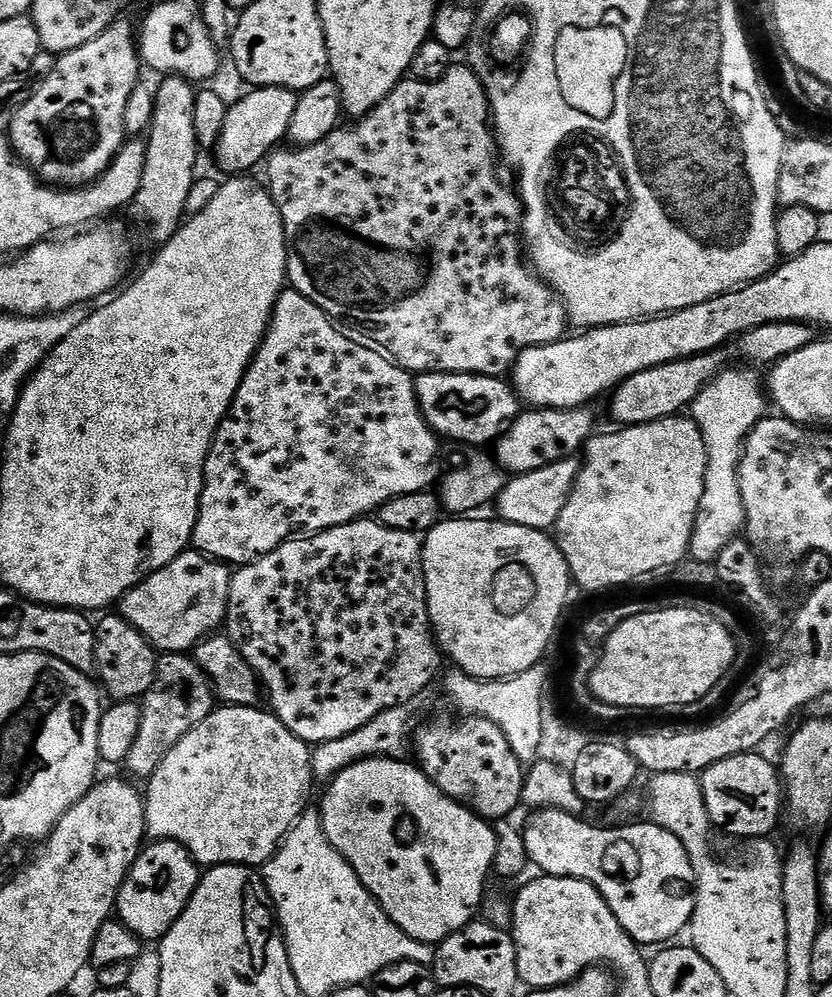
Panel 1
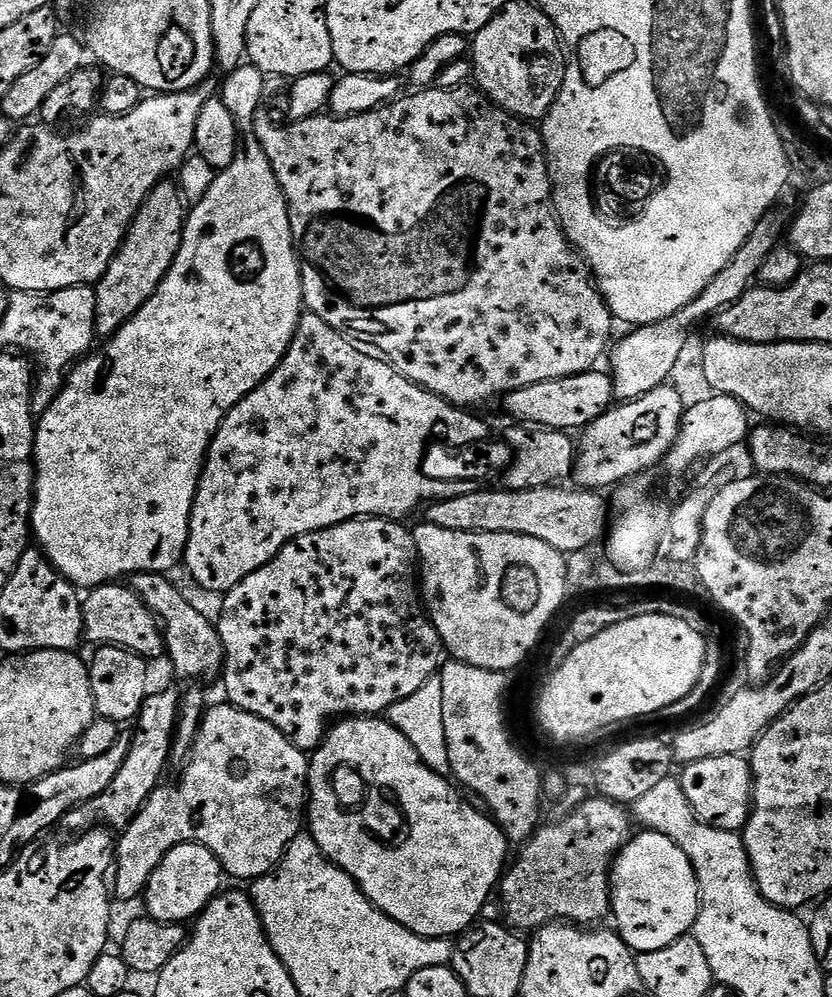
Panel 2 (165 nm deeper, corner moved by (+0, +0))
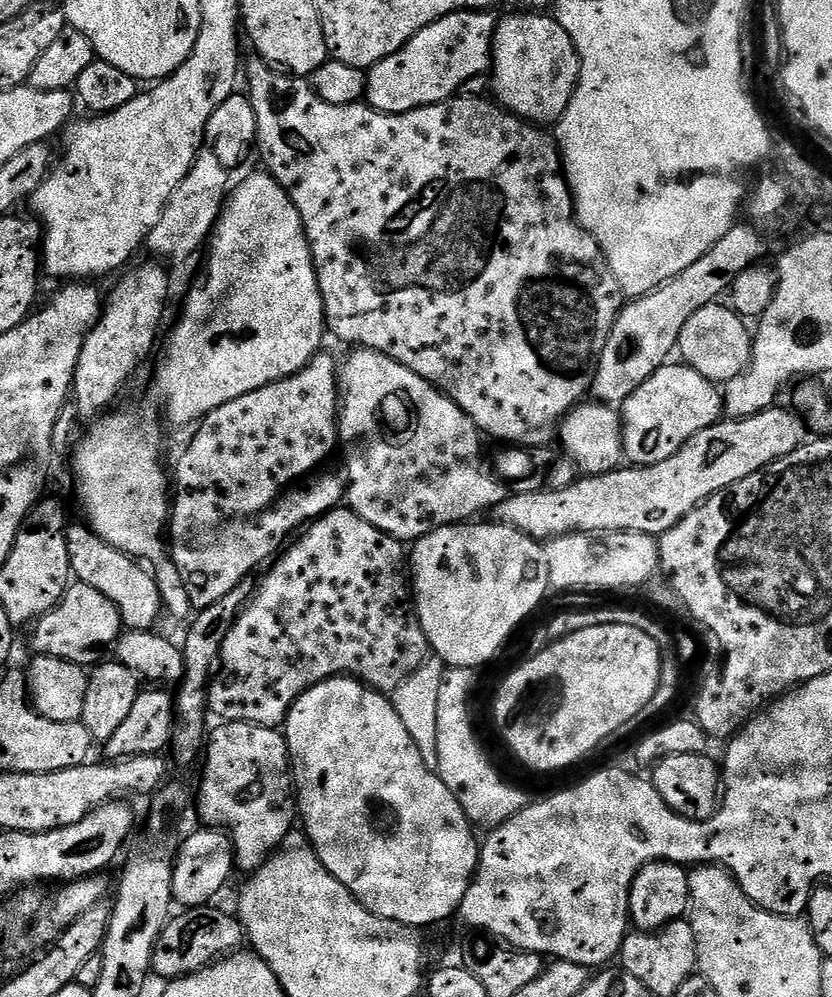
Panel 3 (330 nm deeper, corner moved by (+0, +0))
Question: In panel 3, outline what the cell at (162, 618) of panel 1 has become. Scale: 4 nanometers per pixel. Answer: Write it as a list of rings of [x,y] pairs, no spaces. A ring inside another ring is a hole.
[[[79,582],[68,585],[66,594],[54,606],[54,610],[46,613],[41,620],[35,621],[32,632],[32,648],[36,656],[49,656],[50,658],[62,658],[66,662],[74,662],[81,666],[95,666],[101,663],[104,651],[111,649],[122,635],[124,620],[120,617],[118,606],[106,598],[106,594],[94,590],[94,586],[86,586]]]

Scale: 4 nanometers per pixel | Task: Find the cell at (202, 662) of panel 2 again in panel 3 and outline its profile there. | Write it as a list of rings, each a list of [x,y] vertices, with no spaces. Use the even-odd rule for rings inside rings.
[[[83,523],[76,524],[67,529],[68,534],[68,549],[70,550],[70,566],[72,567],[72,575],[75,577],[77,581],[81,584],[85,584],[86,586],[94,586],[94,590],[98,590],[101,594],[106,594],[106,598],[110,598],[112,602],[116,606],[118,606],[118,610],[120,611],[120,617],[124,620],[124,628],[134,631],[134,632],[151,632],[153,629],[157,627],[156,623],[160,620],[160,612],[162,616],[162,609],[165,607],[164,597],[162,595],[162,584],[159,579],[156,580],[151,576],[150,573],[147,572],[145,565],[143,563],[137,562],[133,557],[127,556],[125,552],[119,552],[117,548],[107,543],[107,541],[103,540],[97,532],[93,532],[91,528],[85,526]]]

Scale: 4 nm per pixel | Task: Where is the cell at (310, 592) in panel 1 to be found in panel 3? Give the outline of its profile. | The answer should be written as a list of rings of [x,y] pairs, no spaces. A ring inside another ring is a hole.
[[[337,506],[325,516],[321,516],[319,520],[312,521],[307,525],[304,534],[305,536],[292,549],[289,547],[271,565],[273,568],[268,577],[261,582],[260,588],[258,584],[252,599],[245,604],[244,611],[236,617],[230,634],[226,634],[226,642],[222,642],[218,675],[211,681],[208,692],[208,707],[211,715],[221,716],[219,718],[221,721],[250,722],[267,728],[276,728],[288,719],[288,711],[303,692],[310,690],[316,684],[321,684],[323,680],[332,679],[333,676],[351,676],[363,680],[368,687],[375,688],[377,692],[391,694],[398,686],[402,686],[402,682],[406,682],[406,678],[410,678],[410,674],[414,674],[414,670],[418,670],[425,660],[429,659],[428,639],[416,613],[414,589],[410,583],[410,552],[405,541],[395,540],[390,534],[378,530],[378,526],[370,526],[366,518],[358,518],[358,514],[354,514],[347,506]]]

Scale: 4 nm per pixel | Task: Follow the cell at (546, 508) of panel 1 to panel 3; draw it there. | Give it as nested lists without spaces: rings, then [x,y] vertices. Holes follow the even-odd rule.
[[[683,362],[664,364],[622,405],[624,458],[629,465],[657,464],[674,454],[694,434],[709,428],[721,419],[724,397],[717,381],[707,380],[698,370]]]

